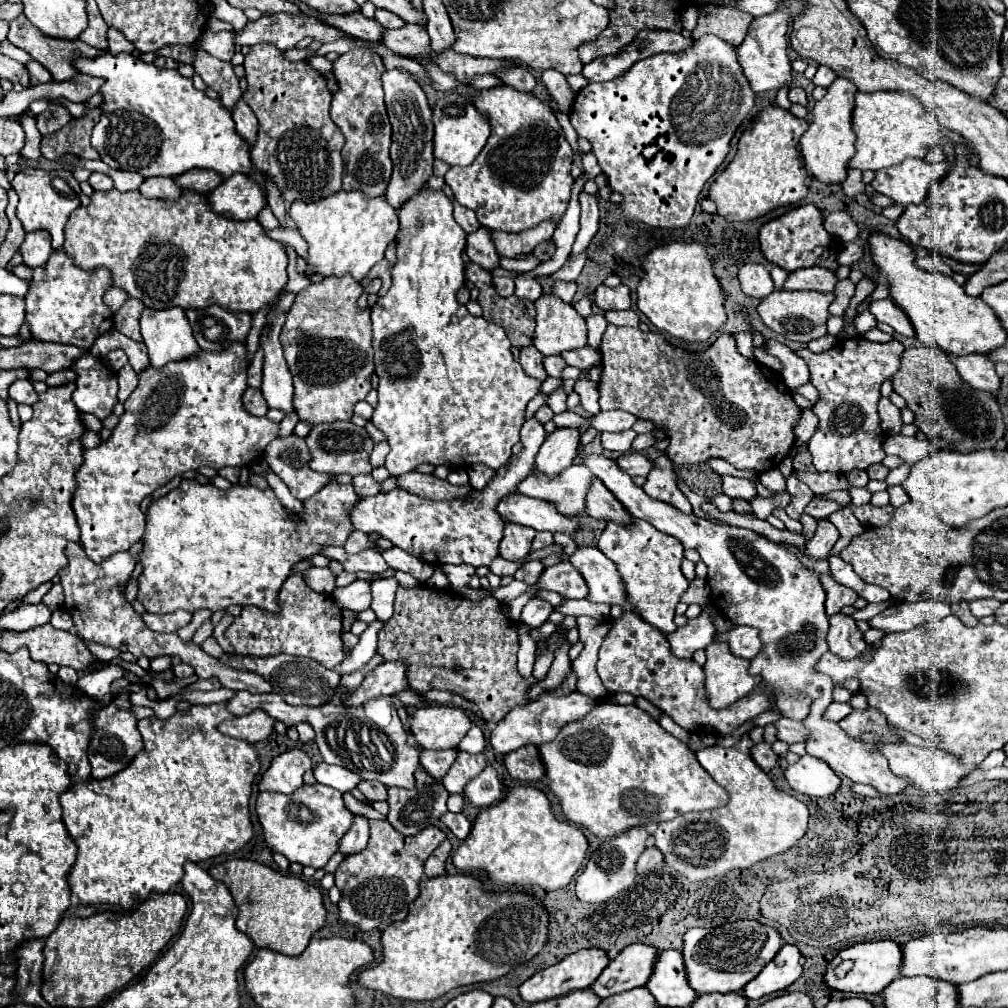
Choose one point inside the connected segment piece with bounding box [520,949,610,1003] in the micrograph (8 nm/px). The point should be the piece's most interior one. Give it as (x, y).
(577, 971)

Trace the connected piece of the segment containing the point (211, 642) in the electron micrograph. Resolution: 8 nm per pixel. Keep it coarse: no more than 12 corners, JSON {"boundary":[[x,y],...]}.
{"boundary":[[212,636],[201,644],[208,655],[220,658],[224,653]]}

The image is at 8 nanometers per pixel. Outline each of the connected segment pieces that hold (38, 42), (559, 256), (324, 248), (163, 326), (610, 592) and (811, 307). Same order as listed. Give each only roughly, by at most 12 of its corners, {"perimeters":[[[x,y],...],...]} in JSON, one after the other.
{"perimeters":[[[24,15],[8,41],[28,51],[56,81],[78,75],[74,61],[102,51],[82,41],[44,37]],[[576,181],[568,211],[552,235],[554,257],[525,274],[533,279],[556,273],[568,261],[578,233],[578,193]],[[338,191],[288,213],[314,275],[358,283],[400,229],[384,197]],[[146,307],[140,332],[154,369],[200,351],[186,313]],[[580,545],[568,561],[588,583],[588,601],[626,601],[616,565],[598,549]],[[774,291],[756,307],[788,341],[826,335],[834,293]]]}

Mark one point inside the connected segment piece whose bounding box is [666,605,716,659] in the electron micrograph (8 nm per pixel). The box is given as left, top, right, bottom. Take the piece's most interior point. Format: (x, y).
(697, 634)

